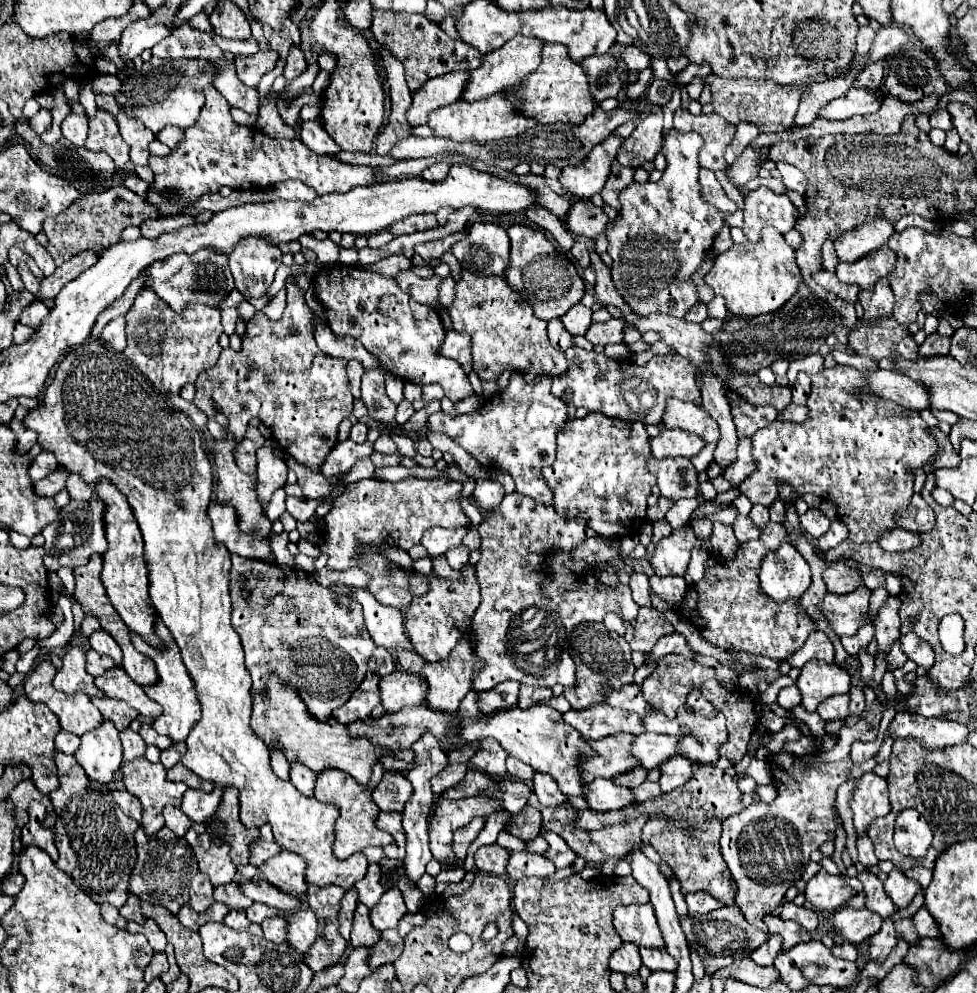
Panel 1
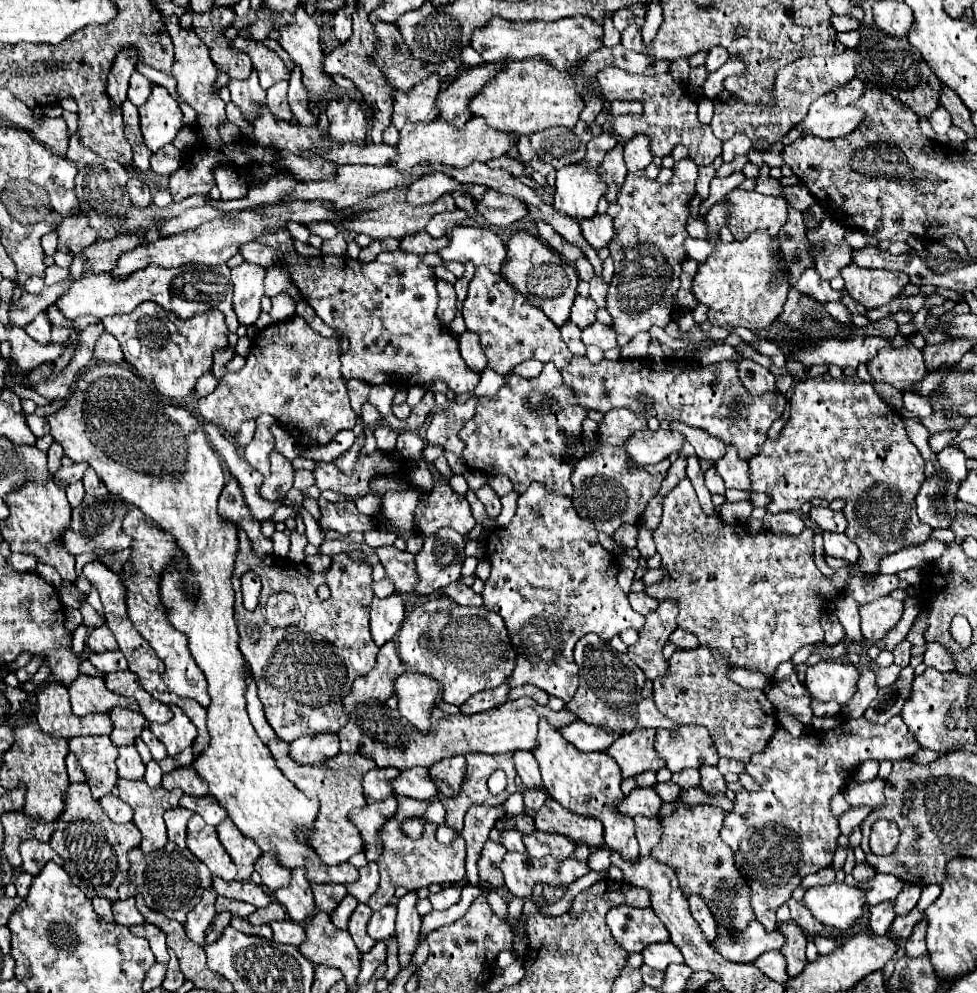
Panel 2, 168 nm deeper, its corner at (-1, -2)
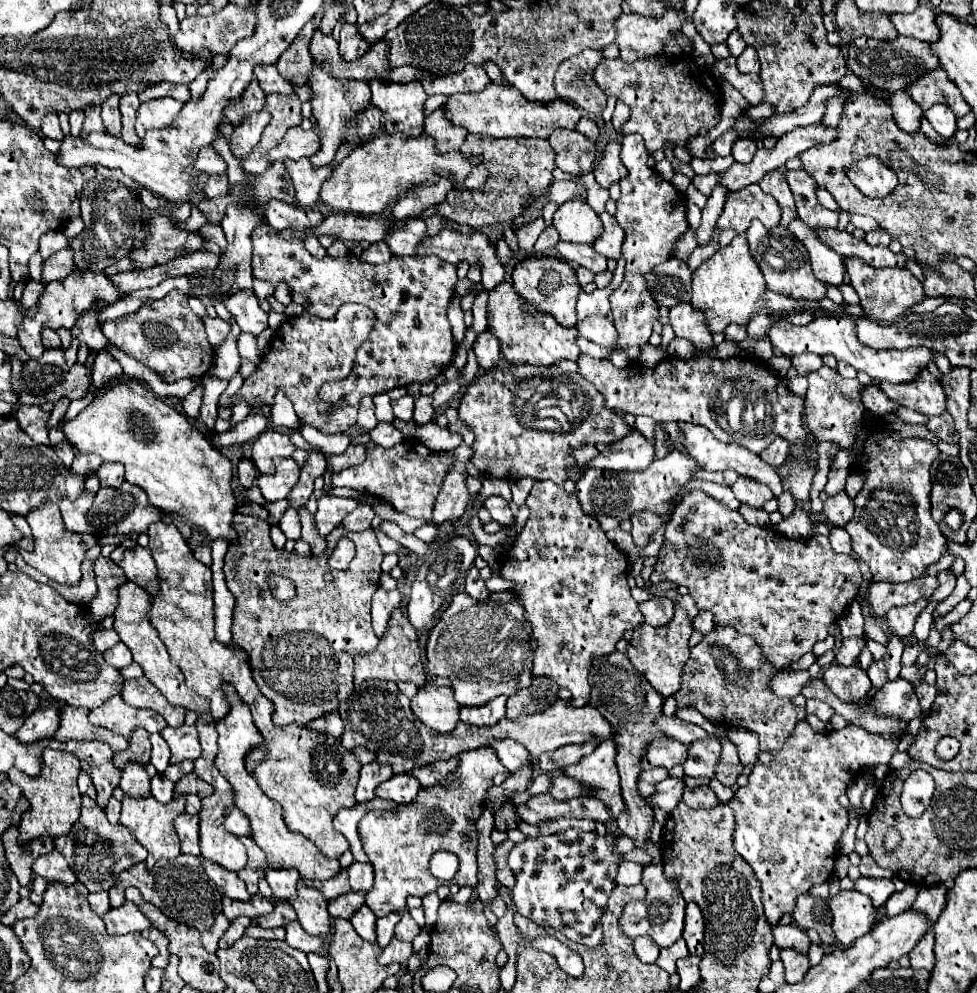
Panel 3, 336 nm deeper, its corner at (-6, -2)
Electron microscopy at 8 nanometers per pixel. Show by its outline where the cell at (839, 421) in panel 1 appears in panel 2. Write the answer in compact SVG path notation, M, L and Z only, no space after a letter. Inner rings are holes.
M819 375L819 377L813 377L813 379L807 379L807 381L801 381L793 387L791 391L791 397L789 397L789 409L791 409L791 415L789 415L789 421L787 425L783 427L781 431L781 437L777 441L771 441L767 439L759 457L753 457L749 461L749 467L751 467L751 487L753 487L753 493L769 493L773 497L773 501L767 505L767 511L771 513L779 513L779 511L799 511L803 503L819 497L819 499L835 499L835 497L841 497L845 499L845 507L843 507L843 513L849 521L849 527L845 531L845 535L859 547L861 551L861 557L859 557L859 571L863 575L877 575L879 573L879 561L885 557L885 555L891 555L899 549L905 549L905 547L911 547L911 545L921 545L925 541L929 541L931 537L931 527L921 523L917 513L915 513L915 495L917 491L921 489L921 483L925 481L925 461L919 453L919 449L909 441L909 435L905 431L905 425L903 425L903 419L891 411L891 407L875 393L873 385L871 383L865 383L861 381L859 377L829 377L829 375Z

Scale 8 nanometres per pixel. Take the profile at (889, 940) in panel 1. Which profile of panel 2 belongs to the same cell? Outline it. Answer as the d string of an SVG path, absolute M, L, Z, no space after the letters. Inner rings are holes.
M915 907L915 909L911 909L907 915L895 917L889 933L891 933L895 939L903 939L903 941L905 941L905 939L911 935L913 927L915 927L921 919L925 919L925 913L921 913L921 911Z

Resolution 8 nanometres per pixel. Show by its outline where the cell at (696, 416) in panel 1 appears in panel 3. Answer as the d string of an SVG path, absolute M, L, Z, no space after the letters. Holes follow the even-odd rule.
M680 421L678 427L684 431L686 435L686 441L684 441L684 447L690 451L690 455L702 465L704 471L726 471L726 469L734 469L738 471L738 475L744 475L744 477L752 477L756 479L758 483L764 483L772 489L772 493L778 497L782 493L782 481L780 481L780 475L776 473L776 467L770 467L768 463L760 461L758 455L754 455L752 451L740 447L740 445L728 445L728 443L722 443L718 441L708 429L700 427L700 425L692 425L692 423L686 423L686 421Z

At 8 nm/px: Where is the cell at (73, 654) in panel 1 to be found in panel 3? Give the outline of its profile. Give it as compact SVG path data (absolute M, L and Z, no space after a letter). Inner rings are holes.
M112 695L110 701L104 701L104 705L90 709L88 721L92 721L92 725L122 733L124 737L128 737L136 727L144 727L148 733L158 733L166 727L160 713L154 713L152 709L136 709L124 703L120 695Z

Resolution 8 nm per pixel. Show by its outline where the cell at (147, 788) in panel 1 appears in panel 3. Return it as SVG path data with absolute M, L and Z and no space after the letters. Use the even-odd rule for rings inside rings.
M124 795L120 823L124 827L128 827L130 831L134 831L136 839L146 847L146 851L148 851L146 867L148 869L152 869L154 863L160 857L178 857L180 855L180 841L178 841L178 835L174 833L172 821L174 821L176 815L180 815L184 811L184 805L186 805L186 797L172 799L170 803L160 803L152 795L148 795L148 797L128 797L128 795Z

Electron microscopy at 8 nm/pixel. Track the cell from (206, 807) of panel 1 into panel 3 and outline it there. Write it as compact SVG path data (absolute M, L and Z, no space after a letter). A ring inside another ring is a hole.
M236 807L234 809L230 809L230 813L224 817L224 827L230 831L230 833L234 833L234 835L246 835L246 837L250 837L250 823L248 823L248 819L244 817L244 813L240 813Z

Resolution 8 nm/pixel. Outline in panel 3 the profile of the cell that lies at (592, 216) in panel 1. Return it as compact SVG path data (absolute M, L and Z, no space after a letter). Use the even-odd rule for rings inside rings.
M606 211L600 215L600 219L602 219L602 223L604 223L604 231L602 231L602 235L594 241L594 249L600 253L600 255L604 255L604 257L614 257L614 259L618 259L620 257L620 247L622 247L622 241L624 241L624 231L622 231L622 227L618 225L618 221L612 217L612 215L608 215Z

